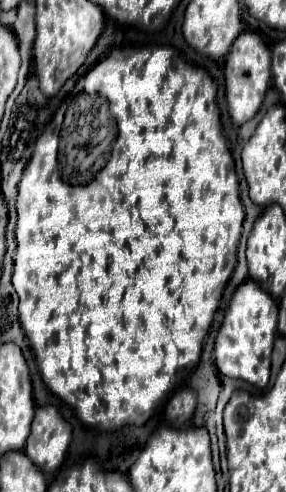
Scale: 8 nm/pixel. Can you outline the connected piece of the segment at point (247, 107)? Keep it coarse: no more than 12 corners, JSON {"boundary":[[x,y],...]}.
{"boundary":[[246,31],[226,57],[234,127],[258,113],[270,83],[270,49]]}

